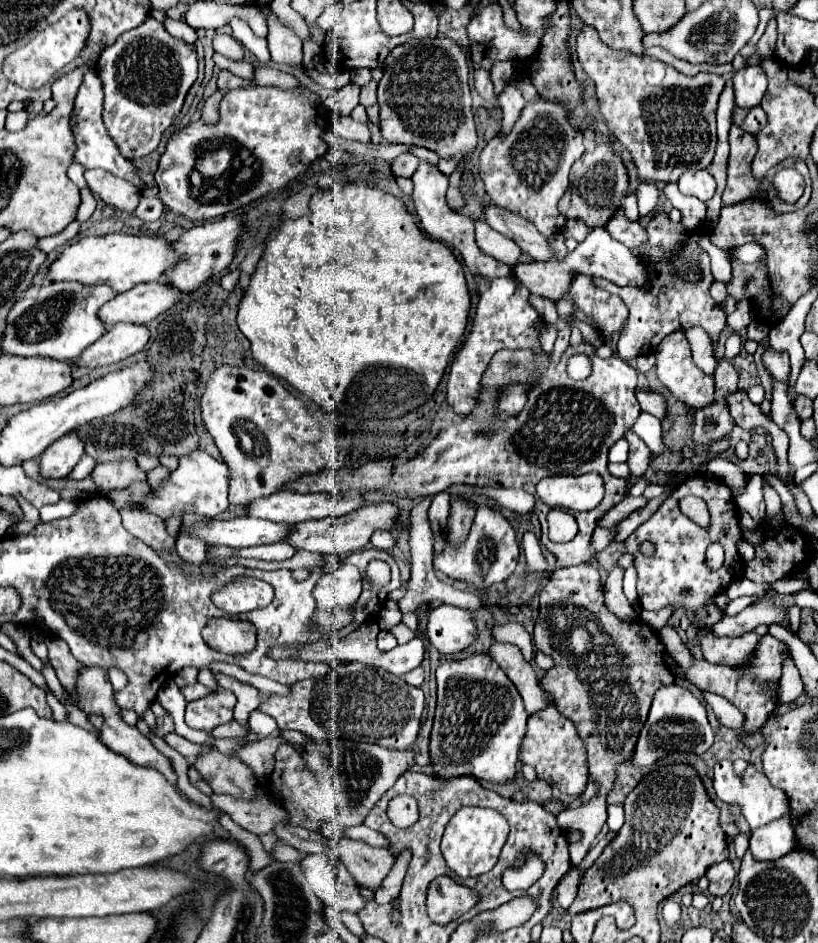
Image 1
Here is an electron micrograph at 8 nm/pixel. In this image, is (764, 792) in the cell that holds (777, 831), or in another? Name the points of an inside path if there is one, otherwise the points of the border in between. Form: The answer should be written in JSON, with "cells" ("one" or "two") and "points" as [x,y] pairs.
{"cells":"two","points":[[752,831],[756,831],[758,828],[766,826],[766,824],[771,824],[773,821],[776,821],[778,820],[778,818],[782,817]]}

